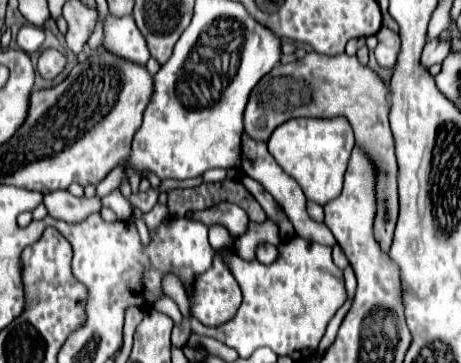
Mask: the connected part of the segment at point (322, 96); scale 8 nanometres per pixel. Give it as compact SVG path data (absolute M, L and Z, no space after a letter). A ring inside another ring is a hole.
M309 52L303 60L295 60L285 66L275 66L259 84L253 88L249 104L245 108L245 130L257 140L269 140L271 132L283 122L301 116L311 118L335 118L345 116L355 132L355 142L369 156L375 166L375 240L381 250L387 252L393 240L393 230L397 222L397 160L395 160L395 142L389 128L389 100L387 84L369 68L359 64L355 56L323 56ZM295 106L295 114L293 114Z

